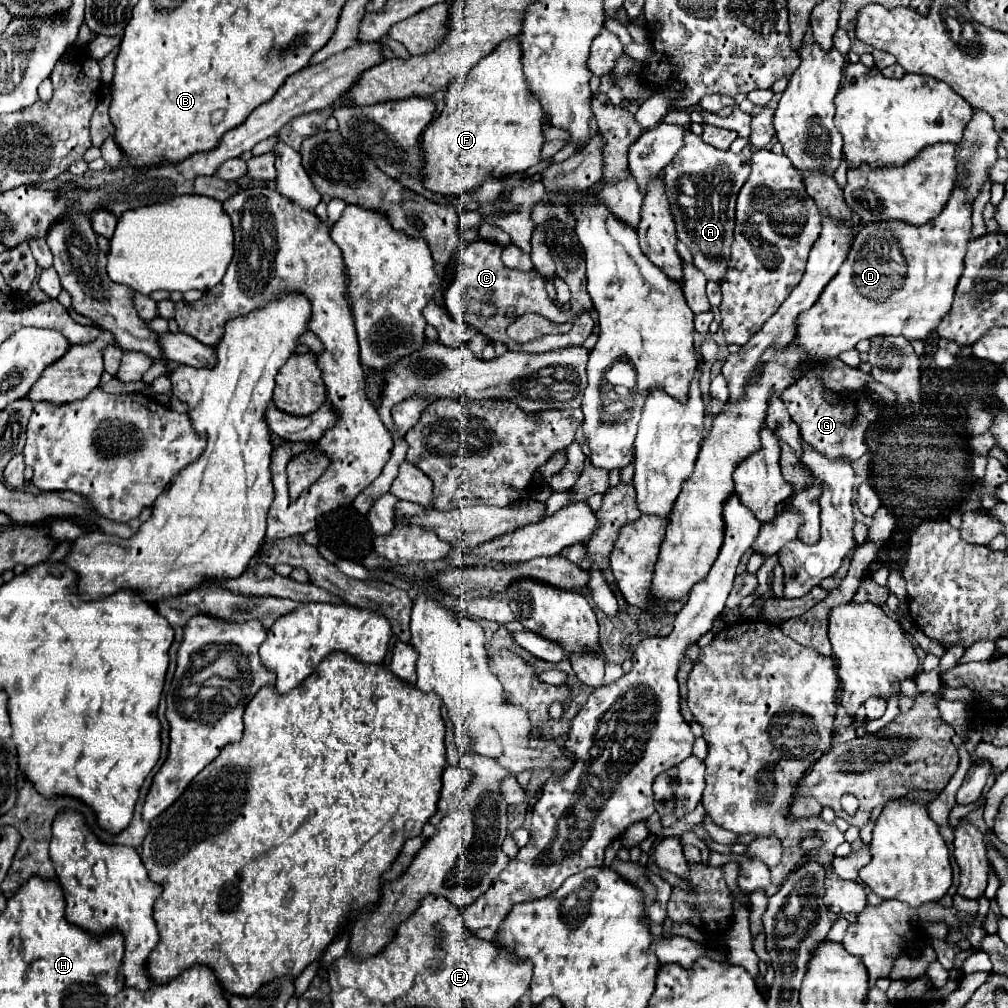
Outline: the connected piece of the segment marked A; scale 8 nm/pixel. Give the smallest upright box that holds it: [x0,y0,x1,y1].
[666,131,750,281]

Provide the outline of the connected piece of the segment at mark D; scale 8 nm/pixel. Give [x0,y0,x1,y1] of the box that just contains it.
[652,113,998,599]

